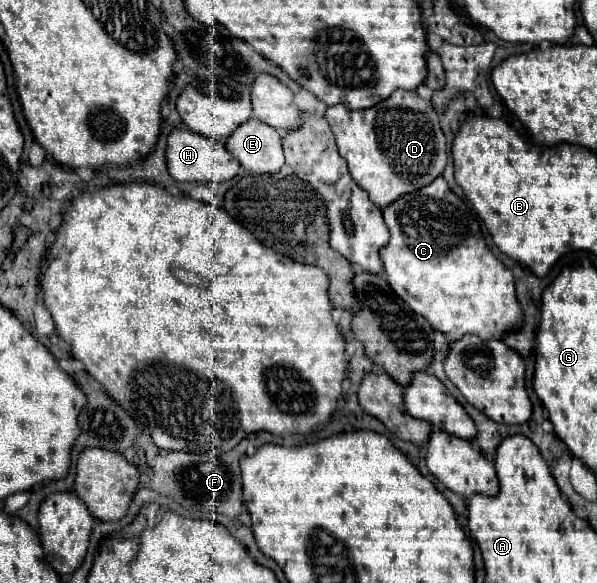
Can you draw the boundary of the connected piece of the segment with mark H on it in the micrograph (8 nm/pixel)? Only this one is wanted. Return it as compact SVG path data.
M172 130L166 146L166 164L172 178L180 182L226 182L238 174L238 160L226 152L224 144L216 138L200 136L190 130Z

